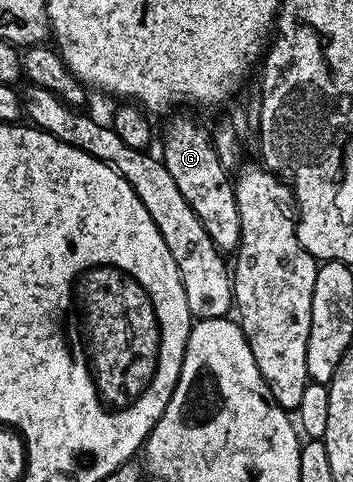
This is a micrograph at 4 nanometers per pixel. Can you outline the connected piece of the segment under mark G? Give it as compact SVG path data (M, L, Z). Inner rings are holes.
M174 114L165 127L165 155L163 162L167 173L175 177L175 185L179 185L179 193L187 197L187 205L195 209L195 217L203 221L203 229L215 241L217 248L223 253L233 253L241 245L241 218L239 205L233 192L235 186L230 172L220 164L210 135L210 128L201 124L193 115Z

